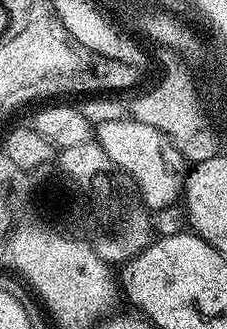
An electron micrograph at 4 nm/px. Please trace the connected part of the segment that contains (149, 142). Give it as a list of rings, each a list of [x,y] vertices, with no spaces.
[[[131,117],[106,121],[95,128],[94,135],[113,168],[121,167],[136,182],[135,190],[149,212],[175,204],[181,198],[186,178],[186,160],[167,135]]]

